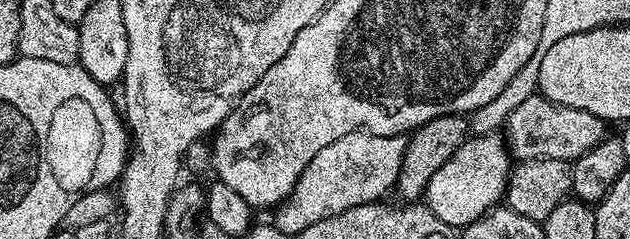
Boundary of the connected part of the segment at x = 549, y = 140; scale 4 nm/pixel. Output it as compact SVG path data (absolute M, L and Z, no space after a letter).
M537 92L530 95L526 103L521 103L508 116L506 144L516 161L558 159L571 163L586 155L590 147L604 140L606 136L604 129L606 129L606 122L598 115L590 115L590 111L582 111L569 105L556 105Z

